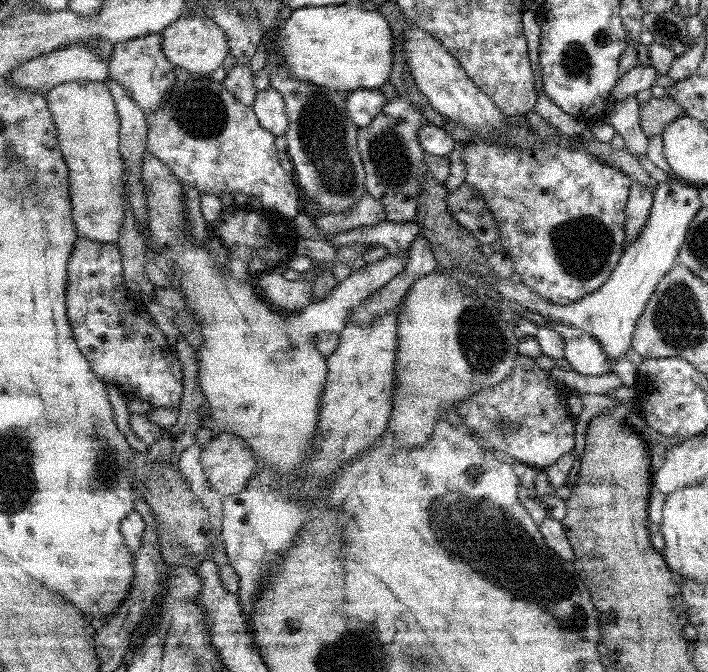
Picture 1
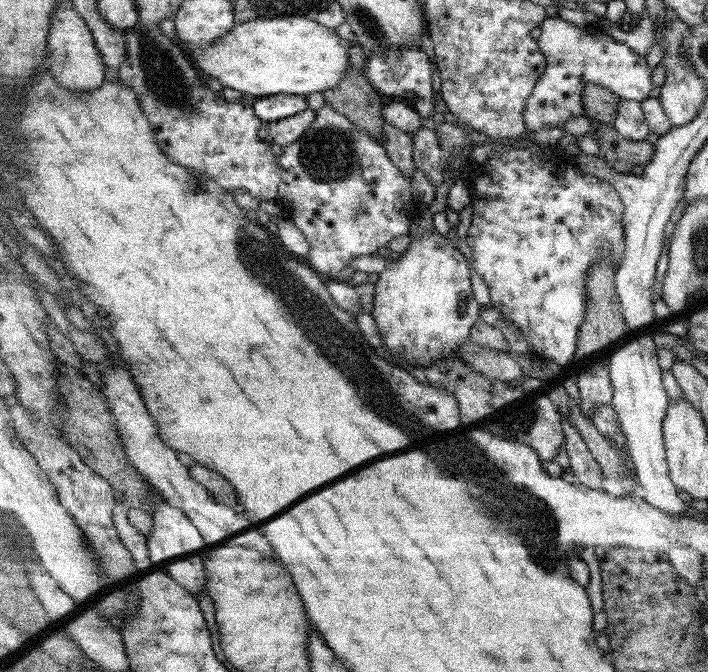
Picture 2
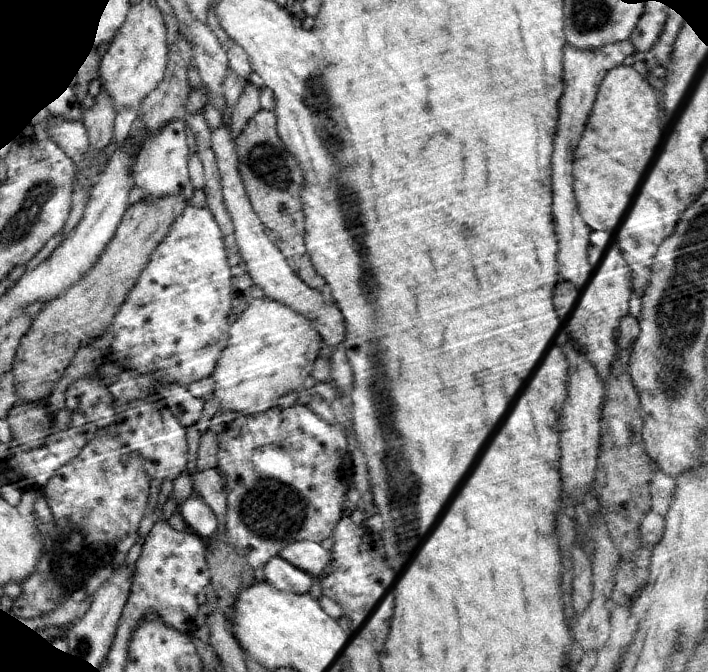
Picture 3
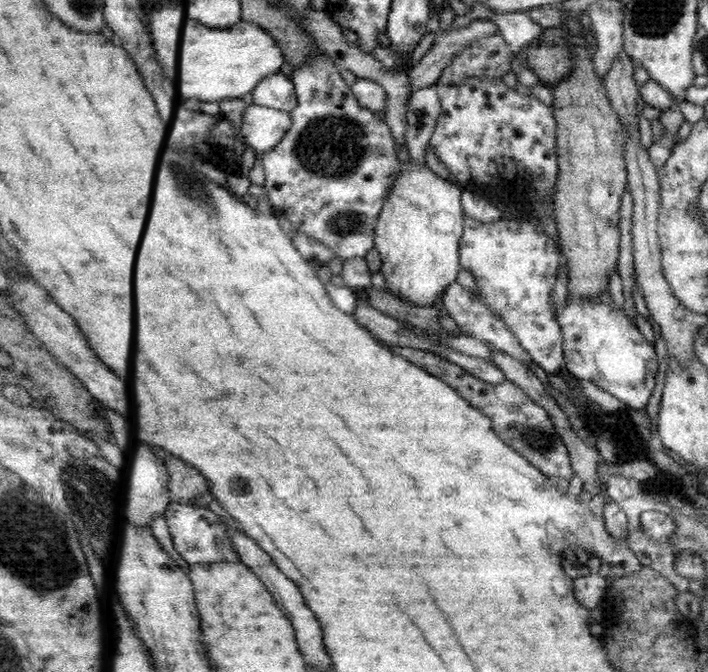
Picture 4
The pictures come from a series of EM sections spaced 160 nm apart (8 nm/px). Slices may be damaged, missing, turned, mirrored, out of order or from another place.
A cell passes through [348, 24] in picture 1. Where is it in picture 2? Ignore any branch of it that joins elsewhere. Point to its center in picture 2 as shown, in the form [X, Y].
[291, 55]

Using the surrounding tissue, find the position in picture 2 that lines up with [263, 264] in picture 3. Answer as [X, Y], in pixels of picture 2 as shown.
[482, 356]

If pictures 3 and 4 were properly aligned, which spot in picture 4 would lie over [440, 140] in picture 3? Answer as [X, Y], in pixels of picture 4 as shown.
[396, 545]

